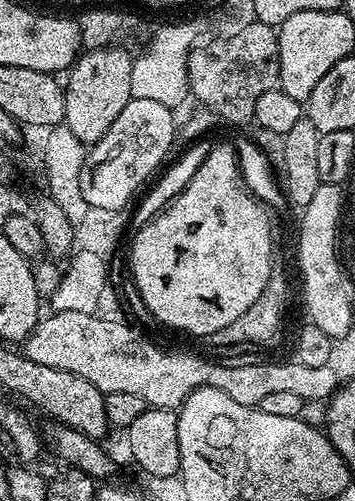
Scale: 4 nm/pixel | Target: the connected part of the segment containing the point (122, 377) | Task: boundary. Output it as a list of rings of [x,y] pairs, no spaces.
[[[72,310],[55,312],[45,315],[36,324],[36,328],[23,341],[22,351],[34,362],[42,362],[42,366],[54,366],[54,370],[70,370],[70,374],[78,374],[78,378],[86,378],[98,390],[105,394],[117,392],[118,394],[138,394],[145,405],[150,408],[179,409],[186,402],[186,398],[199,388],[213,388],[222,390],[229,398],[234,398],[247,408],[260,405],[269,394],[277,391],[289,391],[305,400],[318,399],[327,401],[335,395],[339,387],[338,377],[328,366],[310,367],[302,366],[295,360],[289,362],[260,362],[258,364],[215,364],[212,360],[203,360],[192,352],[167,352],[156,344],[151,344],[140,332],[135,332],[131,323],[120,320],[103,320],[100,314],[75,313]]]

